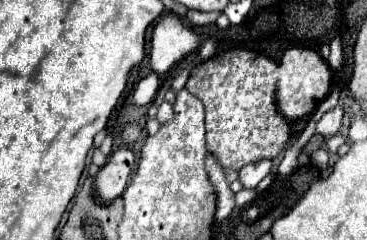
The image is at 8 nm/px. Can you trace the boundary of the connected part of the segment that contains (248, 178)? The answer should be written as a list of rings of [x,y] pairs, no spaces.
[[[257,160],[257,164],[247,164],[239,170],[239,180],[243,182],[243,188],[257,188],[257,184],[271,172],[273,162],[271,160]]]

